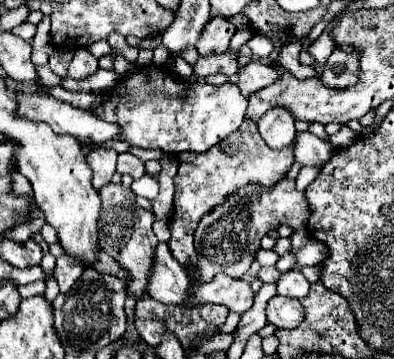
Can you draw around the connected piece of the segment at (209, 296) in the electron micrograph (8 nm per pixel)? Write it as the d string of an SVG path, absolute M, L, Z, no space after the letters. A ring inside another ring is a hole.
M195 275L191 277L191 297L183 305L187 307L197 307L205 303L213 305L225 305L231 311L245 313L253 305L253 291L247 281L243 279L231 279L227 275L215 275L211 281L199 283Z

